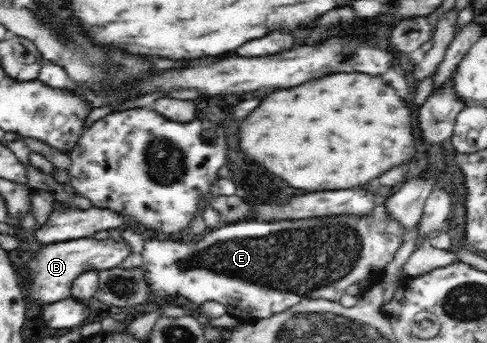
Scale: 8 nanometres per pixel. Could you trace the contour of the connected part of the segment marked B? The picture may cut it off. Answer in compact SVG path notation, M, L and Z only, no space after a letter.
M90 237L49 244L46 248L42 248L38 254L34 254L34 260L30 260L30 264L28 264L30 276L34 276L30 294L36 302L43 304L52 304L71 298L70 288L72 288L74 280L84 270L101 271L116 268L132 252L130 245L123 239L99 240Z

